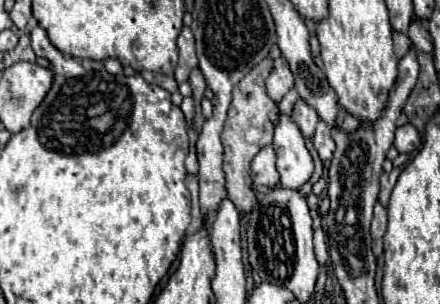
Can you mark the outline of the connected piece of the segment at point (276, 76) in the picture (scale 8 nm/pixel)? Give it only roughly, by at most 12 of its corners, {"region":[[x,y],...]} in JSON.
{"region":[[286,58],[274,60],[266,80],[268,96],[280,102],[294,86]]}

